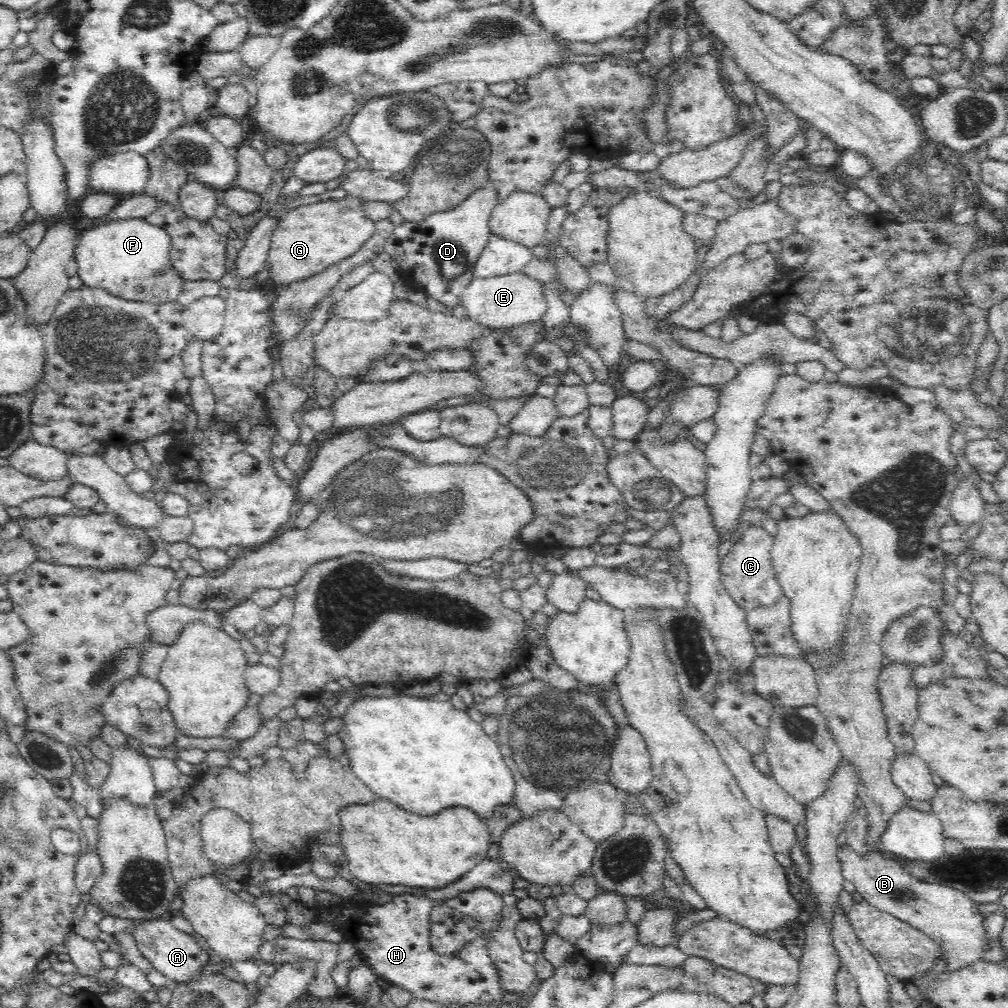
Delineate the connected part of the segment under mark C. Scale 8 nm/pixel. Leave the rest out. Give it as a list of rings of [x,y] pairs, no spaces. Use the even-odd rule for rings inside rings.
[[[751,526],[721,560],[721,582],[728,595],[746,613],[760,606],[774,606],[783,596],[771,559],[774,537],[764,528]]]

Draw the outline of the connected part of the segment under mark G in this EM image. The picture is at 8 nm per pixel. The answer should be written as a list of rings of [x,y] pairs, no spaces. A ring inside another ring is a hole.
[[[346,195],[339,200],[318,201],[301,205],[280,218],[272,232],[270,253],[266,260],[269,280],[290,285],[322,272],[324,269],[351,258],[375,234],[376,223],[364,213],[360,197]]]

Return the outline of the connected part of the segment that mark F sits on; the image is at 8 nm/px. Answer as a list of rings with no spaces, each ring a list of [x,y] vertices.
[[[145,218],[111,220],[80,233],[74,260],[82,284],[102,288],[111,295],[134,302],[177,302],[185,280],[170,261],[172,237],[166,229]]]

